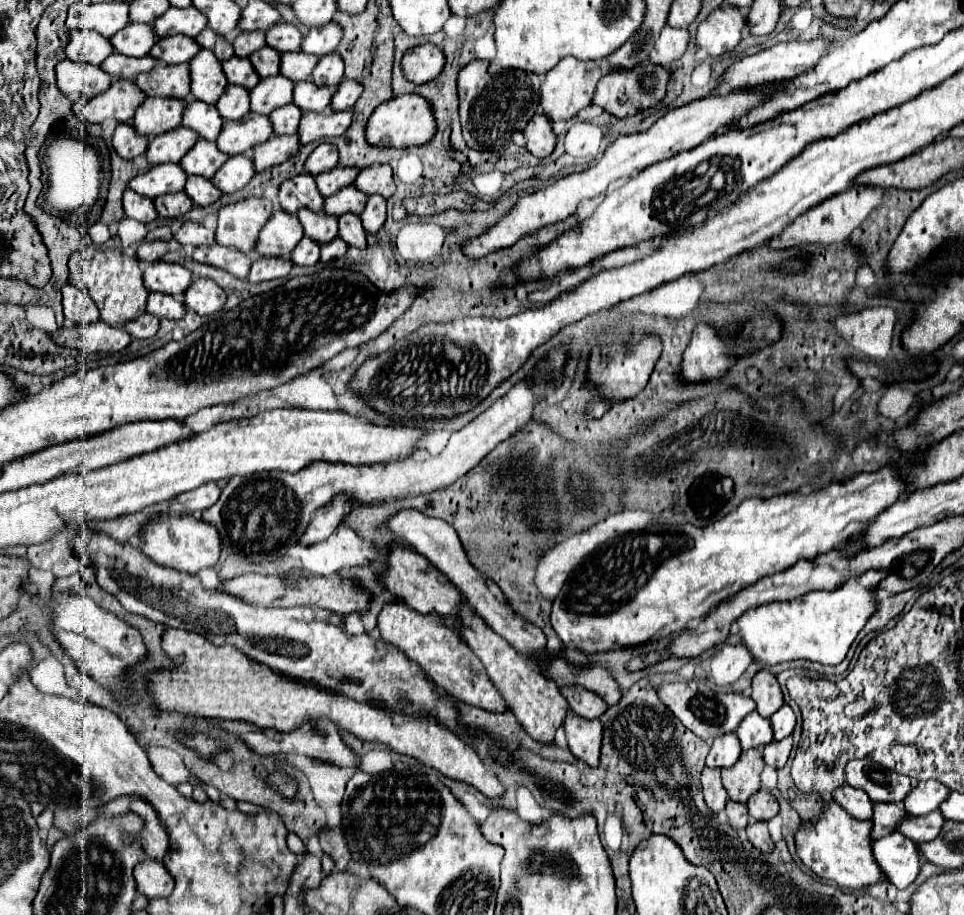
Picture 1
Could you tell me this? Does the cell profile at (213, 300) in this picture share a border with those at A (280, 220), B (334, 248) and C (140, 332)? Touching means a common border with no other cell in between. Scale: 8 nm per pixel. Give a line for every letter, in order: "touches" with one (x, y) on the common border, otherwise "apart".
A: apart
B: apart
C: apart

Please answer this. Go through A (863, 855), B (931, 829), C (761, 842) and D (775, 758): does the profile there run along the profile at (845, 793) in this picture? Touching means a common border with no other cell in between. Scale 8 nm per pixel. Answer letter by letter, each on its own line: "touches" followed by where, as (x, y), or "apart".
A: touches (848, 812)
B: apart
C: apart
D: apart

